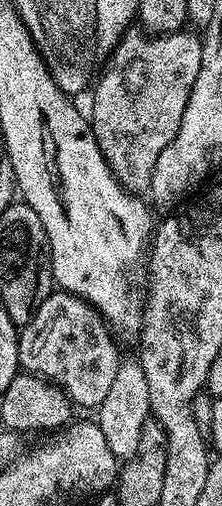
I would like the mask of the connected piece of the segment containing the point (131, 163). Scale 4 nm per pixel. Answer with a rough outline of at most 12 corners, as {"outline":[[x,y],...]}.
{"outline":[[126,31],[90,123],[112,177],[152,187],[202,40]]}

